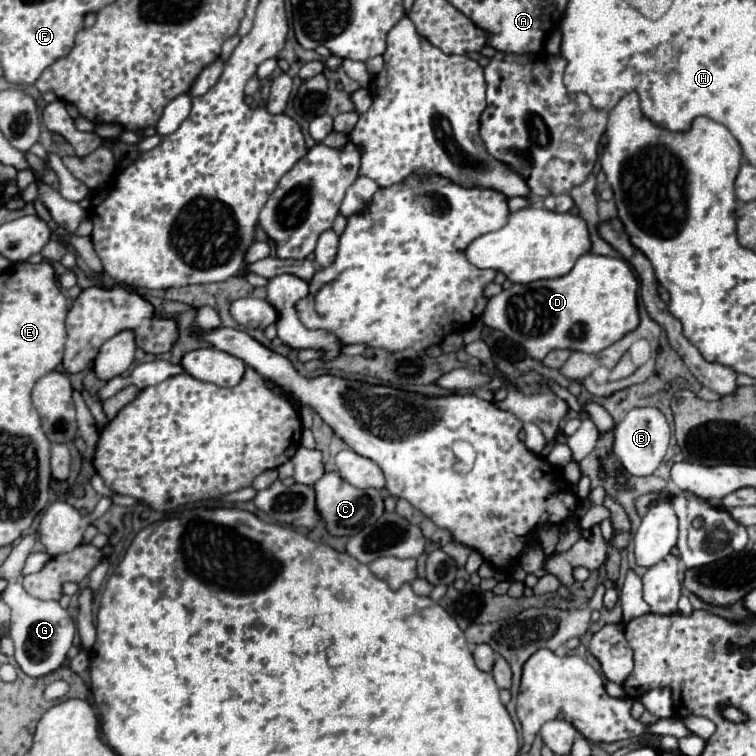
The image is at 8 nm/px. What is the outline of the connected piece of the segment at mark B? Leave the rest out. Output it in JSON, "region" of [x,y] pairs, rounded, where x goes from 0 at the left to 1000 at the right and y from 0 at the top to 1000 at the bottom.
{"region":[[[837,540],[824,558],[813,563],[813,582],[811,582],[811,601],[821,611],[821,616],[835,630],[858,630],[866,619],[877,611],[880,598],[885,593],[888,569],[880,550],[869,540]]]}

